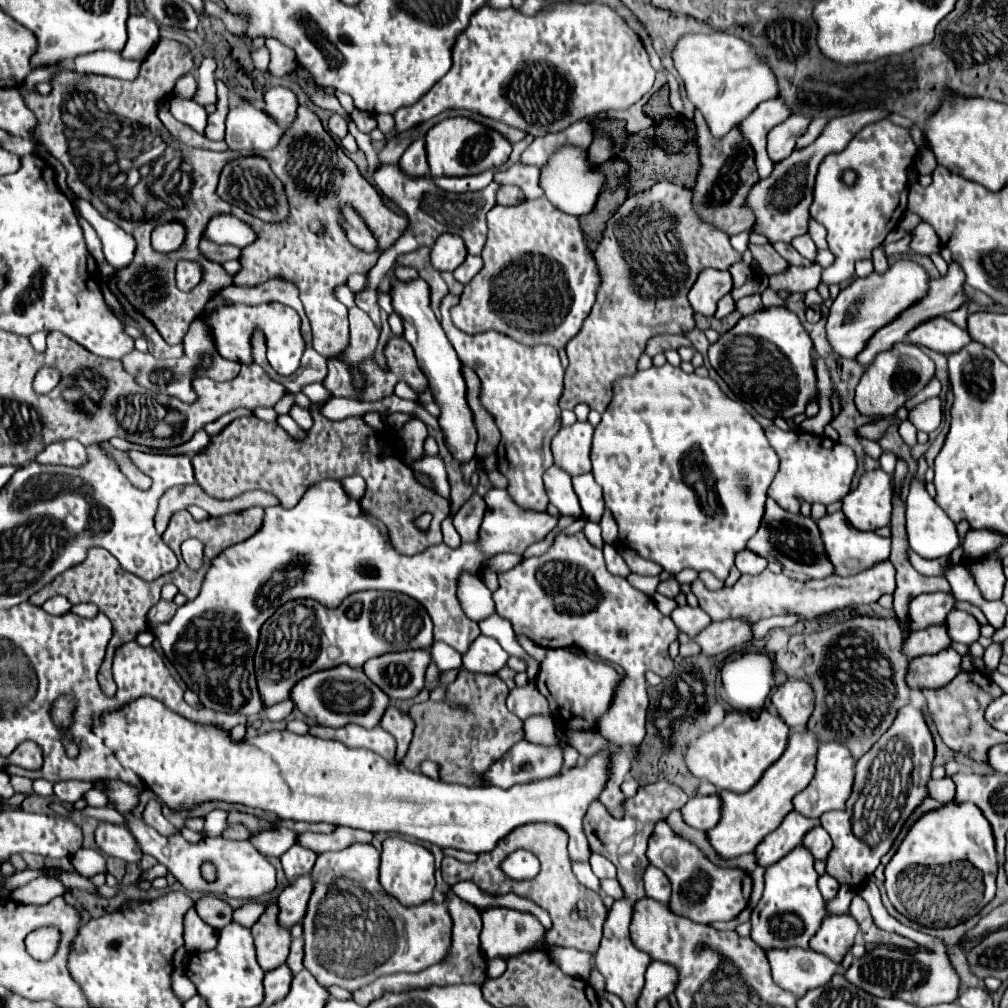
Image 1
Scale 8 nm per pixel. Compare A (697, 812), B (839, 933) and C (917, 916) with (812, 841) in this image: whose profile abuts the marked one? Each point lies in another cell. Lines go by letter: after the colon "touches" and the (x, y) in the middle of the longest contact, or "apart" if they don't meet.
A: apart
B: apart
C: apart

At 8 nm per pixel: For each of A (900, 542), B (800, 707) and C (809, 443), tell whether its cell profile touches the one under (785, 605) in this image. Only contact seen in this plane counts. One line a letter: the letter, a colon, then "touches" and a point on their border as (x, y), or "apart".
A: touches (895, 574)
B: apart
C: apart

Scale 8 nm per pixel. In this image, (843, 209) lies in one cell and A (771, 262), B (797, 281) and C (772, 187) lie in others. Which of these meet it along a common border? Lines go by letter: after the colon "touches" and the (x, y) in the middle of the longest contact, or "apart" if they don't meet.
A: apart
B: touches (821, 275)
C: touches (833, 153)

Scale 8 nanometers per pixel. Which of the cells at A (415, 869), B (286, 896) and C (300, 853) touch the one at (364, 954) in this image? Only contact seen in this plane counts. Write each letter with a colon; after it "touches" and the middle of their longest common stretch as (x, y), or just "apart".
A: touches (393, 895)
B: touches (310, 896)
C: touches (314, 864)

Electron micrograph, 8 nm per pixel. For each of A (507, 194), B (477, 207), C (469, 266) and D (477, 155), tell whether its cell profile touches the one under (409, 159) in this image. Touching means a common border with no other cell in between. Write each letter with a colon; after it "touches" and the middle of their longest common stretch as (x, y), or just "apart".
A: apart
B: touches (410, 175)
C: apart
D: touches (426, 155)

